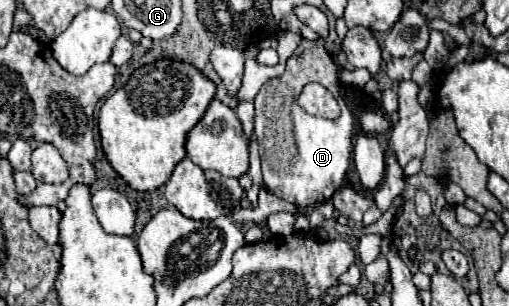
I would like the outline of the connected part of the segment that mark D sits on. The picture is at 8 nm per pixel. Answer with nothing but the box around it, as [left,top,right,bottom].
[254,38,354,208]

